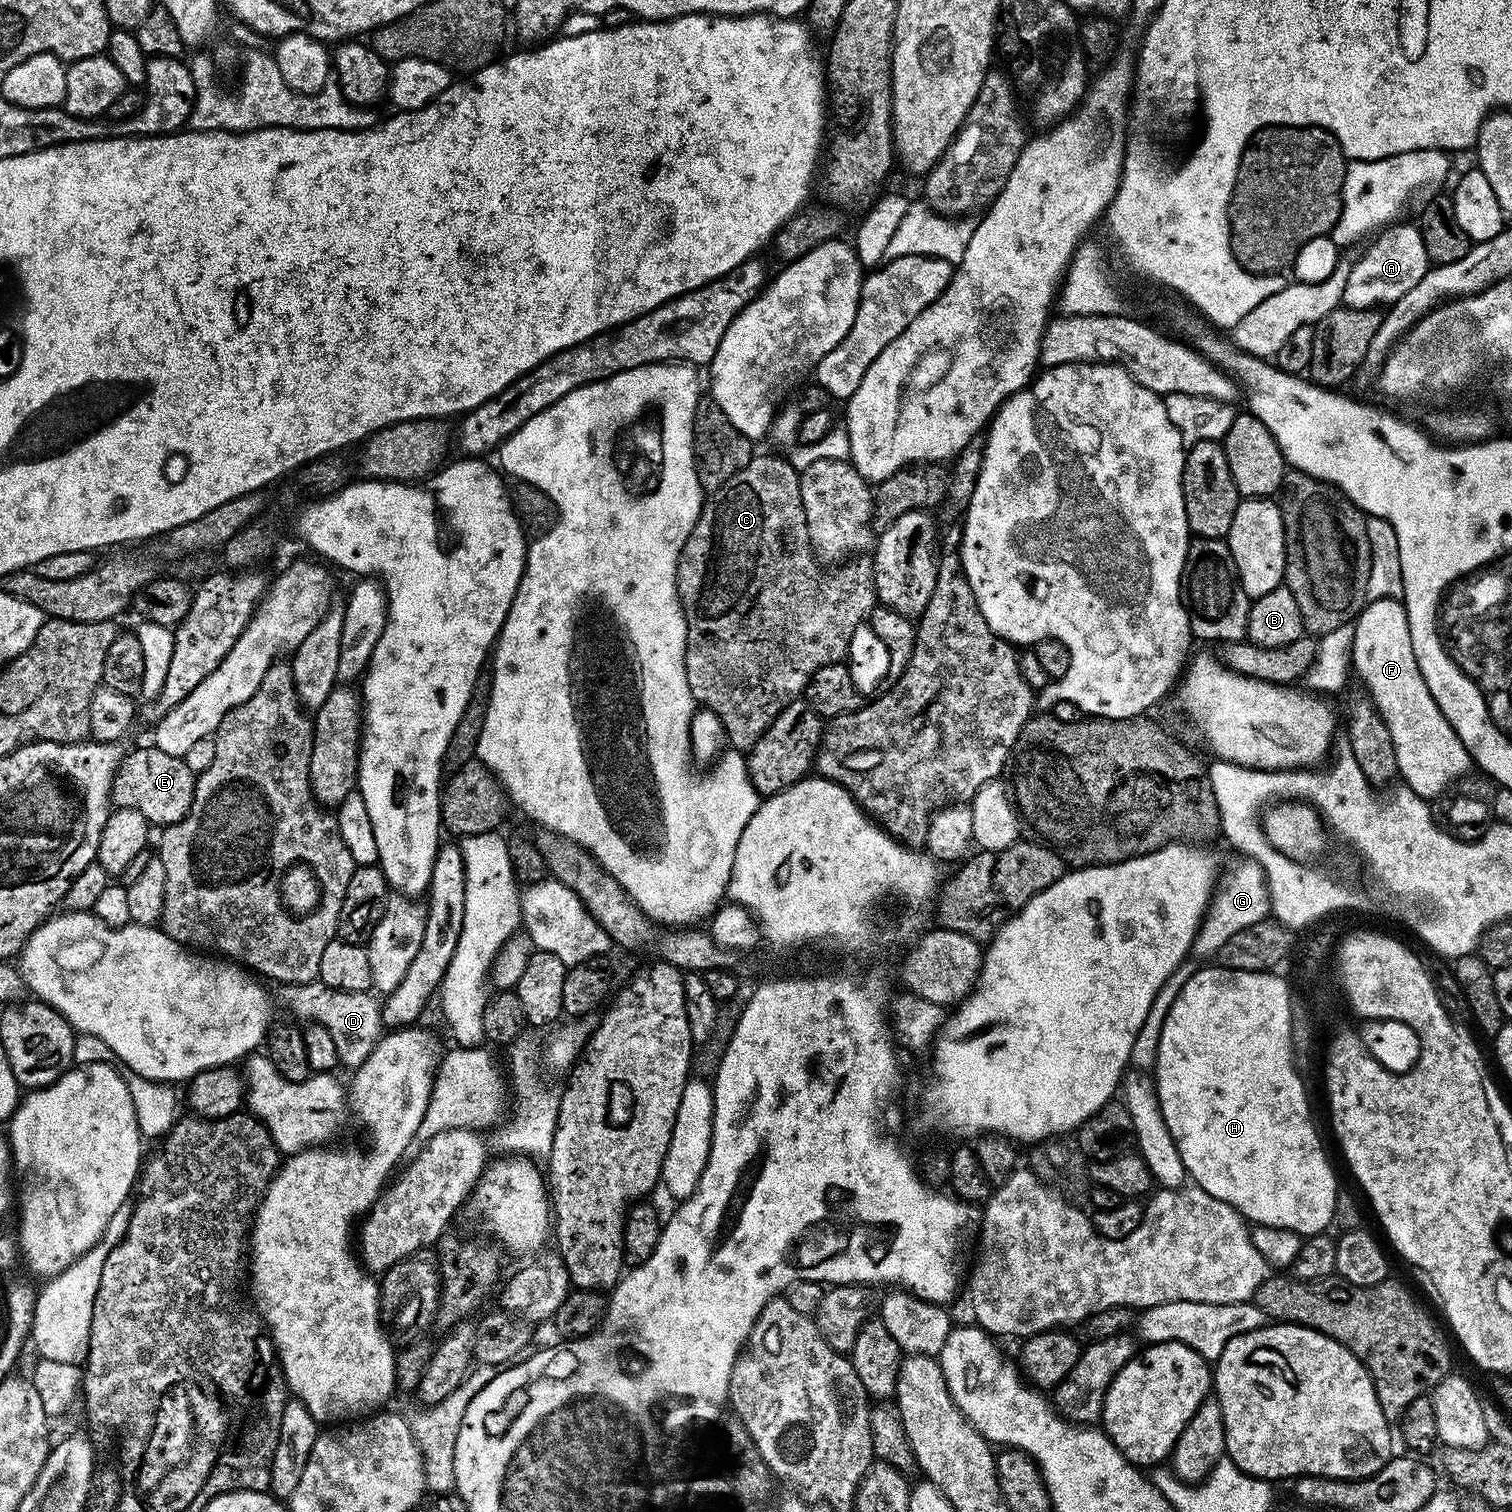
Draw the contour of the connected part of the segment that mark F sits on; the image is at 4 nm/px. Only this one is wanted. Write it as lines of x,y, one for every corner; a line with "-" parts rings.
1399,599
1373,600
1365,603
1364,609
1360,611
1354,623
1356,633
1352,646
1351,667
1355,675
1360,675
1361,682
1368,687
1367,695
1389,727
1397,754
1399,779
1419,796
1439,798
1445,795
1457,780
1465,779
1471,773
1468,771
1473,771
1472,755
1466,750
1466,746
1462,746
1462,738
1454,734
1454,726
1446,722
1442,710
1438,710
1426,686
1426,678
1422,678
1422,670
1418,670
1418,662
1414,658
1414,646
1410,642
1408,611

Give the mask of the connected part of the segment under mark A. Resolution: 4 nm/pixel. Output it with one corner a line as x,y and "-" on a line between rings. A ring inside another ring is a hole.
1393,223
1381,231
1375,237
1377,240
1365,250
1364,257
1357,264
1351,265
1350,278
1346,282
1342,301
1343,307
1379,309
1380,304
1389,306
1417,286
1426,275
1430,269
1430,261
1419,227
1415,223
1400,223

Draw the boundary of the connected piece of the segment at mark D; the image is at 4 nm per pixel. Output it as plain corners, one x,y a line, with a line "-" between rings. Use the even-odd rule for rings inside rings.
319,982
285,984
279,991
281,998
292,1007
293,1014
301,1016
301,1021
315,1022
326,1026
326,1030
330,1030
330,1035
334,1038
334,1046
338,1046
340,1064
348,1067
349,1070
355,1070
362,1062
366,1062
366,1058
372,1053
385,1031
381,1001
371,991
334,990

